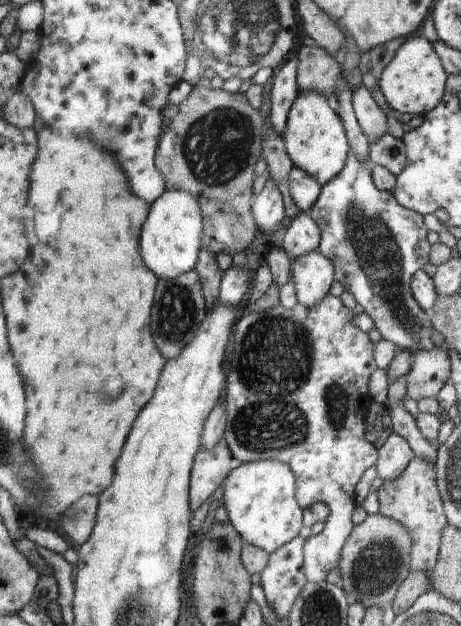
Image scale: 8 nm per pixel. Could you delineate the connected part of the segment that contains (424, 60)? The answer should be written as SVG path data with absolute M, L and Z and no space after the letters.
M424 35L409 37L405 43L395 51L393 59L389 65L383 69L381 77L378 79L378 87L383 92L387 103L400 115L422 116L433 111L442 101L445 93L445 66L439 59L439 54L435 53L434 45L425 38Z

